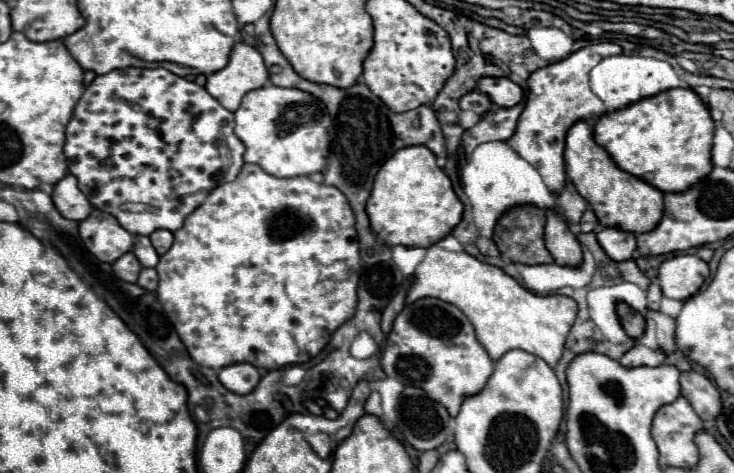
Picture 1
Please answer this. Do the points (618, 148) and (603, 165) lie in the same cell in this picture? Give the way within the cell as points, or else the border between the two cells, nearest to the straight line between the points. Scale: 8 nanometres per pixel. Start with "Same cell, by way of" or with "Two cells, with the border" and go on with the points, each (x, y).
Two cells, with the border (594, 134), (597, 144), (600, 144), (607, 150), (615, 164), (621, 170), (633, 174)

